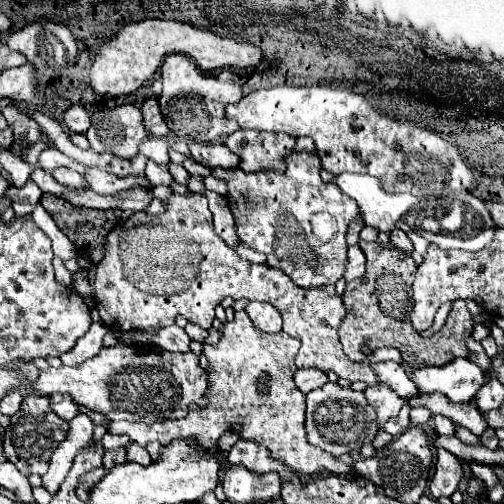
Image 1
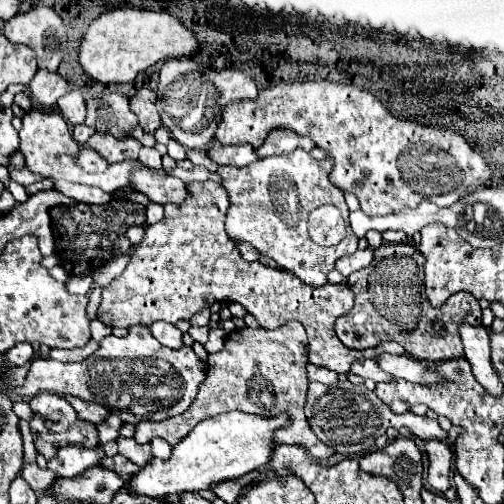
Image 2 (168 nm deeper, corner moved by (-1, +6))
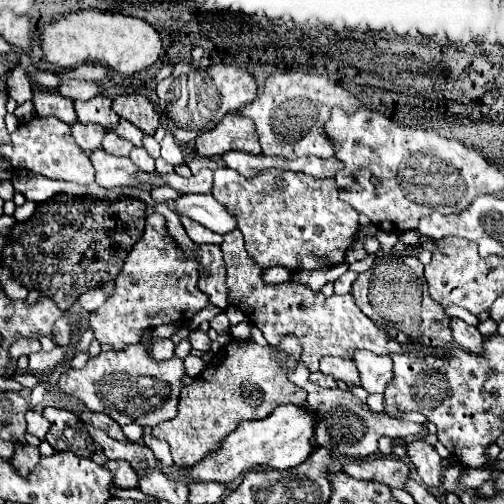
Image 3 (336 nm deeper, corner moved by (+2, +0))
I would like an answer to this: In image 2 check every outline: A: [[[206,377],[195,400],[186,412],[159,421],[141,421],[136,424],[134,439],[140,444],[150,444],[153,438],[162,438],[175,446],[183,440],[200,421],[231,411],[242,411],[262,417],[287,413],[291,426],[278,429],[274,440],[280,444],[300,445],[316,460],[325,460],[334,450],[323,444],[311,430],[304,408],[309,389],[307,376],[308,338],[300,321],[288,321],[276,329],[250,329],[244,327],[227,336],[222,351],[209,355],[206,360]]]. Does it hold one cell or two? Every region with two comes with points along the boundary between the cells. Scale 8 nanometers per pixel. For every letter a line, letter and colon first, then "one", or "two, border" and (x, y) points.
A: one

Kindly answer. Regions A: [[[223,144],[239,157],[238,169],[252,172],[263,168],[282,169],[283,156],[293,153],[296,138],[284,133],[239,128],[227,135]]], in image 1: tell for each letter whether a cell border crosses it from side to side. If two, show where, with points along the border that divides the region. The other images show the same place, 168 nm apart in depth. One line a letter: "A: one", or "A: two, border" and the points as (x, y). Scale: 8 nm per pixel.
A: one

